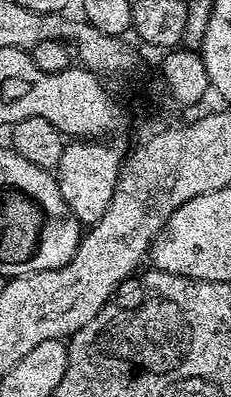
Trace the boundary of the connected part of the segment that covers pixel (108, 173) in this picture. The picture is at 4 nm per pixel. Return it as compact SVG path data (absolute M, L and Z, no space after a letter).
M71 140L66 143L61 160L57 167L57 177L61 196L65 196L65 204L77 216L80 224L90 224L101 220L105 208L115 191L119 179L119 167L125 161L124 151L110 146L107 140Z

